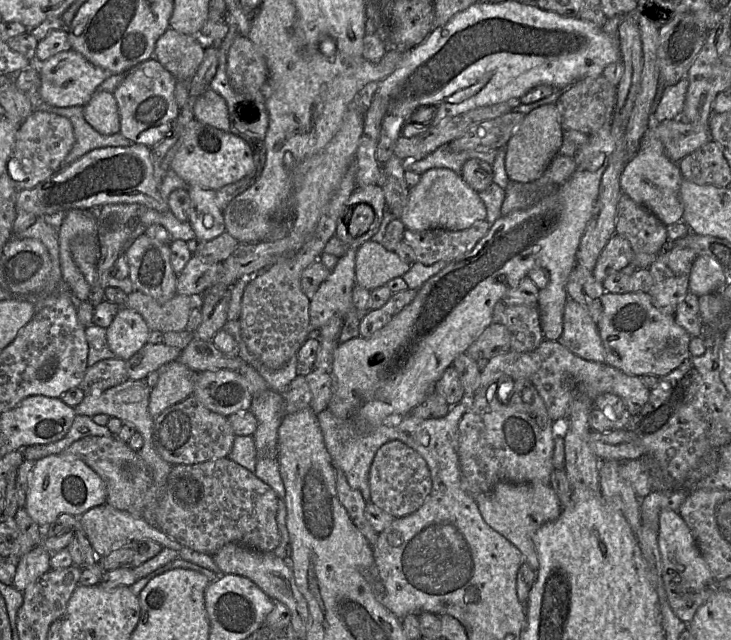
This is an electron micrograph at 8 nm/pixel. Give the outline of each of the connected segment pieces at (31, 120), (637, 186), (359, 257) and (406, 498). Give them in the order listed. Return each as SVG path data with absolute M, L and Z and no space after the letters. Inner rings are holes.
M33 110L16 133L14 151L7 165L16 190L32 189L49 179L60 169L74 143L74 130L69 119L51 112Z
M652 113L635 155L627 161L621 174L620 189L622 194L646 207L667 226L683 220L684 207L679 195L683 177L678 162L666 157L663 145L656 137L656 123Z
M369 240L359 247L356 254L356 284L371 291L387 285L393 278L402 277L411 266L411 264L403 261L395 251L389 251L381 243Z
M393 440L381 446L369 474L371 502L395 518L418 510L426 501L432 487L430 470L418 452L401 441Z

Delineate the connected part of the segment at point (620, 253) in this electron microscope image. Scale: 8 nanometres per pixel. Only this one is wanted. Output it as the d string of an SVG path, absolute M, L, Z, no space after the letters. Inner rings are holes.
M615 233L608 240L592 271L595 279L603 283L610 274L621 271L631 264L633 254L628 240Z

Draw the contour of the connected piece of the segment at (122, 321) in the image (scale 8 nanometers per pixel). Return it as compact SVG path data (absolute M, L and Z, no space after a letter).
M121 306L111 324L106 328L110 350L117 358L127 361L148 343L150 329L136 311Z

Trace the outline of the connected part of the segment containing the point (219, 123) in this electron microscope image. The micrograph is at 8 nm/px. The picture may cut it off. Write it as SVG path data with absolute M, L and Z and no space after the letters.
M207 88L196 100L194 116L199 122L229 131L229 114L225 99Z

